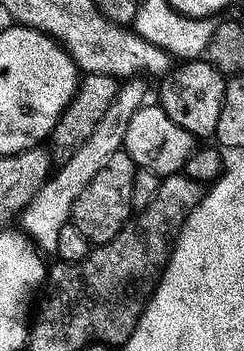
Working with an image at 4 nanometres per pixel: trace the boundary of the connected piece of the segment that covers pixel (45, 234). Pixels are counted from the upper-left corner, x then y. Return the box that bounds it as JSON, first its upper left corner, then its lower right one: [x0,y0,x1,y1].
[22,80,148,251]

